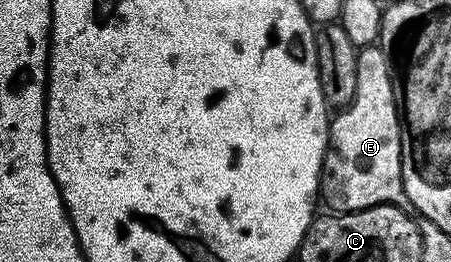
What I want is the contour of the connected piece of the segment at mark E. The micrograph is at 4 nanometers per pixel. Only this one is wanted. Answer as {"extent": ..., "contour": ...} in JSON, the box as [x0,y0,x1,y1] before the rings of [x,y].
{"extent":[319,47,408,213],"contour":[[[379,47],[357,52],[357,90],[351,102],[331,118],[328,149],[320,168],[319,196],[337,213],[353,213],[375,205],[408,205],[402,183],[400,119],[388,56]]]}

